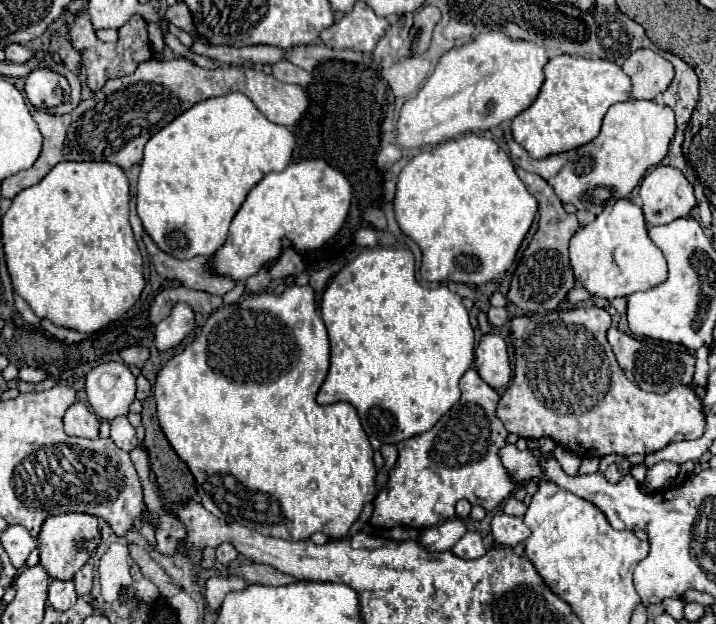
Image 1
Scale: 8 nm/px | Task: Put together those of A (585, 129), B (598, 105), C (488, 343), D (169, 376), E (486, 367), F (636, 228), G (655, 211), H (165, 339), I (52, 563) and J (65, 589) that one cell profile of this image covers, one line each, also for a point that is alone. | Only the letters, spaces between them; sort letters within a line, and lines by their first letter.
A B
C E
D
F
G
H
I
J

